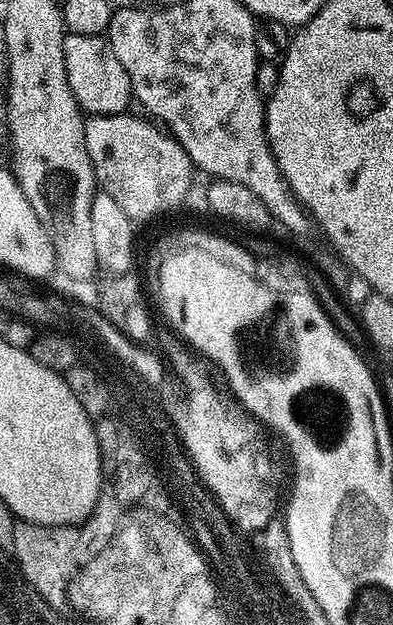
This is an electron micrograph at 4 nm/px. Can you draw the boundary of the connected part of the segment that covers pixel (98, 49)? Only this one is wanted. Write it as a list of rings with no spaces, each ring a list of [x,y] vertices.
[[[67,33],[64,40],[64,68],[68,72],[68,84],[78,106],[87,115],[124,114],[131,109],[132,91],[128,72],[124,72],[116,52],[112,52],[109,41],[103,35],[80,36]]]

